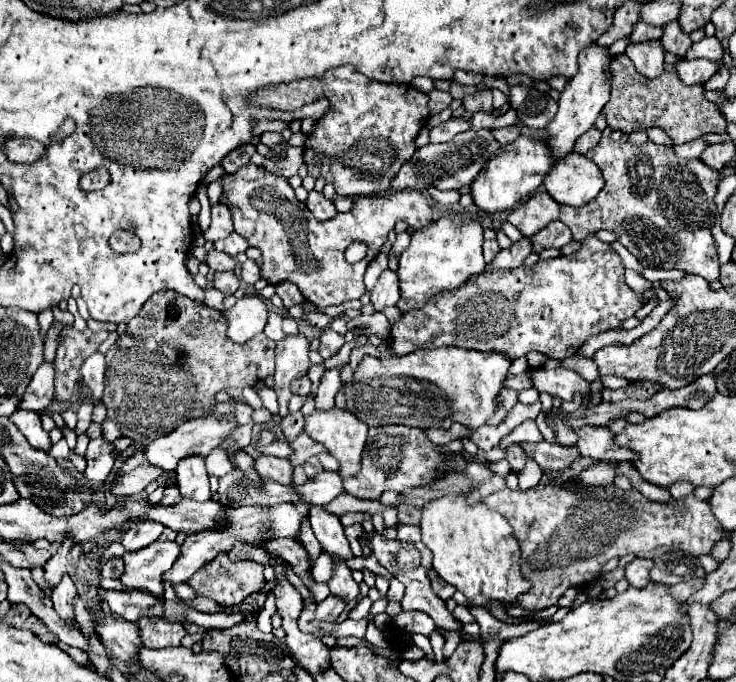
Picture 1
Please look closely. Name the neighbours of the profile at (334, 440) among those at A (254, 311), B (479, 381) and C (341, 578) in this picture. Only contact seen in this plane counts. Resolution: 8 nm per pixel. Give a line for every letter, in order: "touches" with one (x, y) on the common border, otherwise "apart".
A: apart
B: touches (357, 417)
C: apart

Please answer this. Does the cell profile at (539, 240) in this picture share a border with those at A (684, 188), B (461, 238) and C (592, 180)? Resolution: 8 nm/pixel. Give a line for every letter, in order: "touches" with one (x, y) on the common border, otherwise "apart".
A: touches (568, 226)
B: apart
C: apart

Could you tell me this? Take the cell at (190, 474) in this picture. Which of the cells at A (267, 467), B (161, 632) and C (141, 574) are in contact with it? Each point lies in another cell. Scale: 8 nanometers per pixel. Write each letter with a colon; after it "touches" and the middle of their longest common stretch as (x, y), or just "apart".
A: apart
B: apart
C: apart

